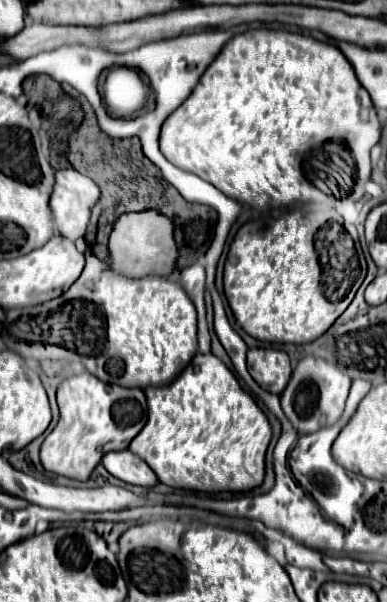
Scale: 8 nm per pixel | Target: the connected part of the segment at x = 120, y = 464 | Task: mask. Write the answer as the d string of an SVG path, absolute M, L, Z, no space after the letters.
M129 449L107 453L101 463L113 477L117 477L125 483L143 485L143 487L151 487L157 483L157 477L151 471L151 467L141 457L131 453Z

